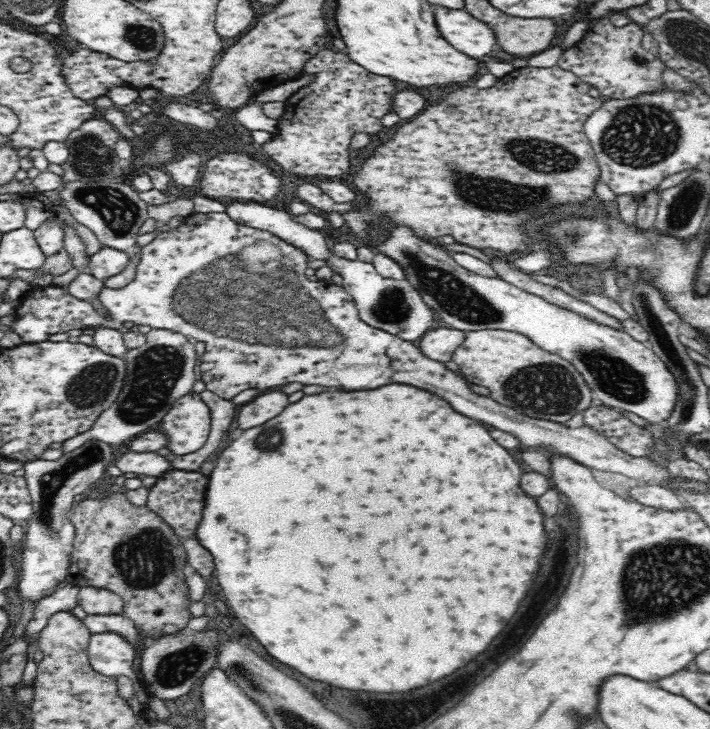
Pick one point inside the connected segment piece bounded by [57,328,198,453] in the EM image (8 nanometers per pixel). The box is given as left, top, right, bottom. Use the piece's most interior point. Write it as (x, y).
(163, 369)

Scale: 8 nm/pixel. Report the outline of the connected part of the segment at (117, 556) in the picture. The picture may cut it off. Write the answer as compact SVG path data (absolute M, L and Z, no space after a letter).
M120 492L110 493L106 495L102 500L95 500L91 496L85 499L83 502L77 503L74 505L73 510L71 511L70 522L74 525L75 535L73 540L73 551L71 554L71 566L68 569L68 582L78 586L92 586L97 589L106 589L110 592L116 593L122 597L122 604L124 605L123 614L128 618L134 621L136 629L138 629L138 640L136 640L135 648L135 660L132 664L133 668L139 668L140 670L140 659L143 650L146 648L146 642L152 640L152 638L160 638L168 634L175 634L178 630L187 629L188 620L190 620L190 604L192 600L190 599L190 591L188 585L186 585L185 577L187 574L187 554L184 548L184 545L180 542L180 539L176 536L176 533L163 521L161 516L158 516L155 512L152 512L147 505L145 506L136 506L127 499L125 494Z

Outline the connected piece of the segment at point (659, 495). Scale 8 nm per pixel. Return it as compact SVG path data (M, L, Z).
M660 485L654 486L634 486L628 490L628 496L640 504L658 509L677 511L685 509L688 504L678 496L678 492L666 489Z

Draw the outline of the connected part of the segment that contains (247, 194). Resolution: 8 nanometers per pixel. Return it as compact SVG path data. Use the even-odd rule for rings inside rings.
M235 152L218 153L204 164L200 180L200 193L214 200L254 201L258 203L274 200L280 194L282 180L263 163Z

